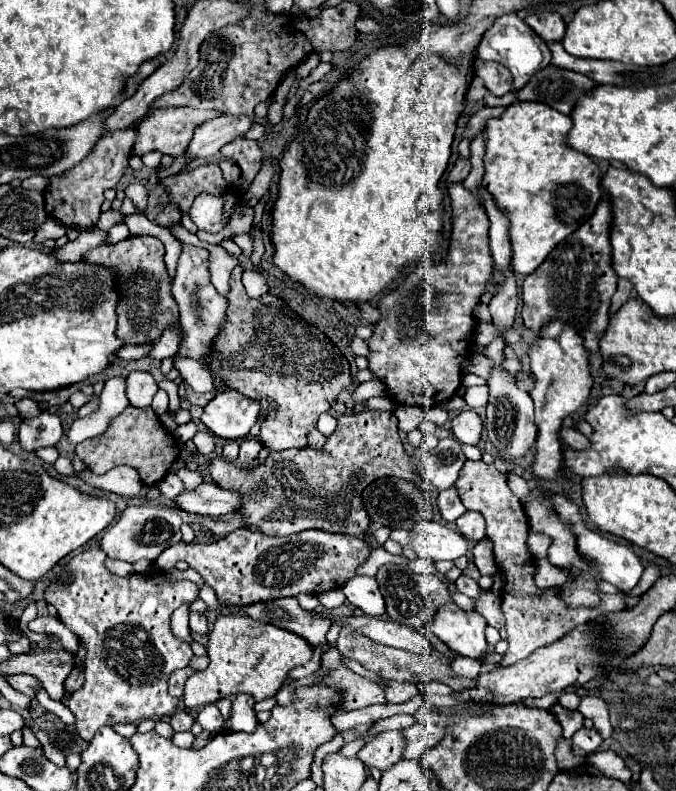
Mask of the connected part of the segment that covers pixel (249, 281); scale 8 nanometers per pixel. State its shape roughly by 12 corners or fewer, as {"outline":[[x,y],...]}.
{"outline":[[257,270],[243,272],[243,284],[251,298],[269,290],[265,276]]}

